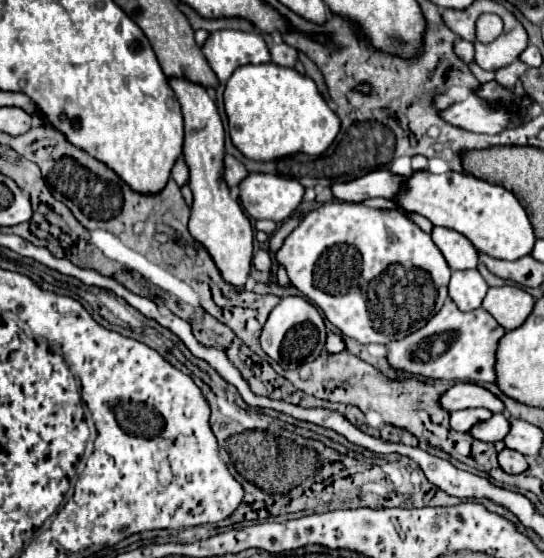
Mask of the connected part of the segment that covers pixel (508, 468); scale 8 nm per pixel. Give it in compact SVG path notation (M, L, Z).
M502 449L498 455L498 461L506 473L522 473L528 469L526 457L514 449Z

